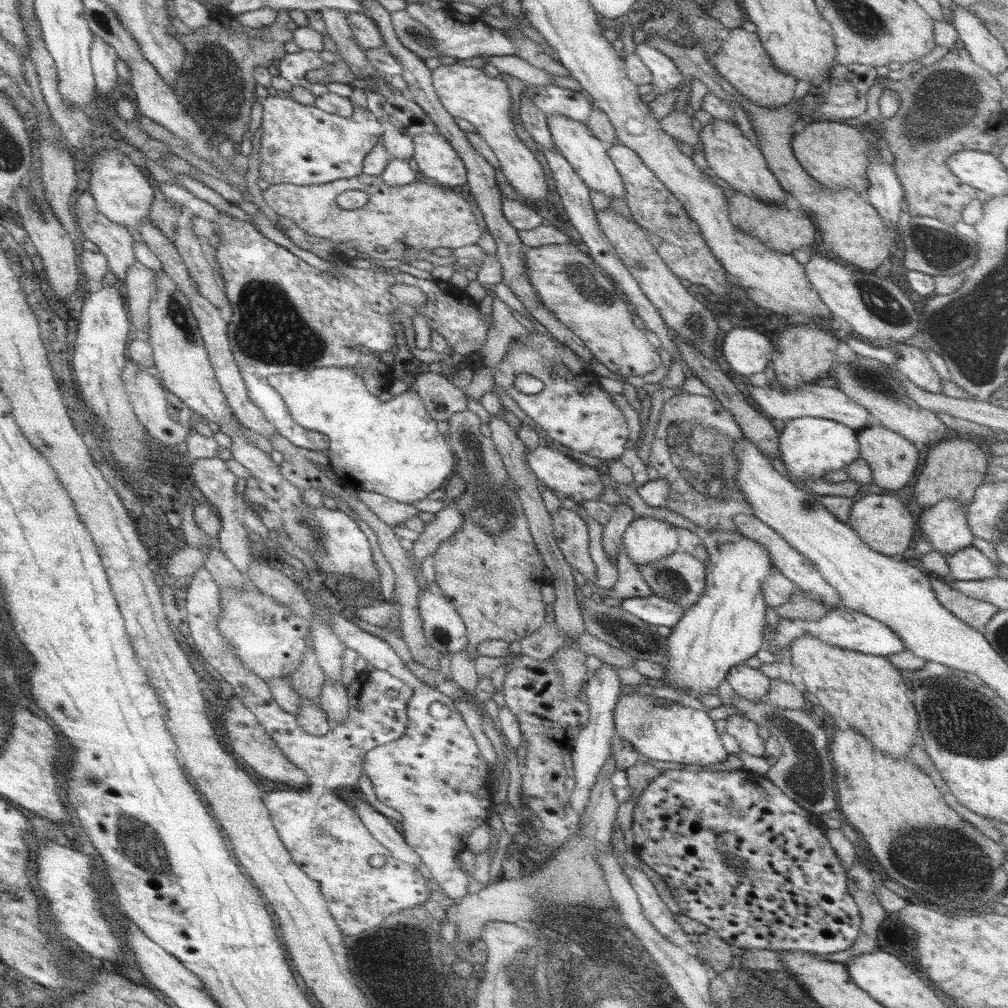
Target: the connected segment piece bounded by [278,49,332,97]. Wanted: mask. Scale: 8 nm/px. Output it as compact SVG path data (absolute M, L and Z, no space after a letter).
M303 49L296 53L286 53L279 62L280 76L294 86L303 86L306 90L310 90L316 97L324 94L328 91L326 85L312 84L305 77L308 70L321 69L332 64L324 62L318 53Z

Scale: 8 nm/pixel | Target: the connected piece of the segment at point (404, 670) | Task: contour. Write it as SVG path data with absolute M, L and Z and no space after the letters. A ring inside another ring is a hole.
M330 609L330 614L328 614L328 625L332 628L332 633L335 633L347 648L354 650L367 663L372 663L375 670L388 672L390 676L402 680L408 688L412 688L412 698L407 708L407 729L404 736L402 739L370 750L364 756L361 765L364 774L372 782L378 800L402 815L400 832L404 834L410 848L421 858L421 862L428 867L430 876L440 886L439 891L446 895L446 902L456 902L468 894L468 876L460 869L455 857L465 856L468 835L484 821L488 822L490 812L495 809L492 794L487 786L488 764L480 757L480 750L472 738L472 733L464 722L463 716L455 707L454 700L428 686L426 680L416 678L390 647L390 644L378 636L368 634L366 630L362 630L350 620L346 620L333 609ZM434 702L441 702L448 706L450 715L442 719L432 717L428 710L430 710L430 704L434 704Z

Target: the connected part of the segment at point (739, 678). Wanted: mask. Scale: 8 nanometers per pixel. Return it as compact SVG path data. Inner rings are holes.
M744 663L728 671L726 682L734 689L735 694L752 702L764 702L770 689L770 679L760 670L754 670Z

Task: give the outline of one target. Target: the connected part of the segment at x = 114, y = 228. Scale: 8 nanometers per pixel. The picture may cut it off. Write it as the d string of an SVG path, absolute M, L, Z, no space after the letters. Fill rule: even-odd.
M84 190L72 207L74 217L78 219L78 228L85 240L91 240L107 258L110 278L124 282L128 268L135 260L135 240L125 226L112 222L98 212L95 201Z

